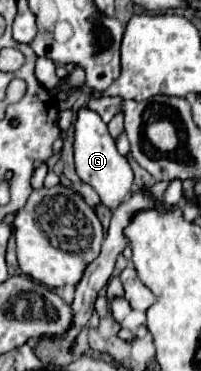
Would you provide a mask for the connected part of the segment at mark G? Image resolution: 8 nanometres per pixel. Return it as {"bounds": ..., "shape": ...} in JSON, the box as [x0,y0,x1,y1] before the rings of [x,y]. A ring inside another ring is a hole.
{"bounds":[73,107,133,209],"shape":[[[87,107],[79,109],[77,113],[73,149],[75,149],[75,167],[77,167],[77,175],[81,177],[81,181],[89,183],[97,191],[103,207],[117,209],[127,199],[127,195],[133,191],[133,171],[127,159],[119,155],[115,141],[111,139],[107,131],[107,125],[99,119],[99,115],[95,115],[95,111]]]}

